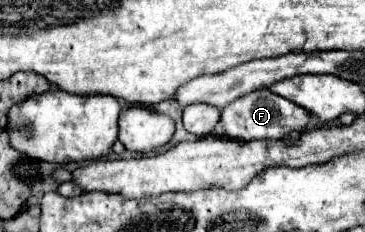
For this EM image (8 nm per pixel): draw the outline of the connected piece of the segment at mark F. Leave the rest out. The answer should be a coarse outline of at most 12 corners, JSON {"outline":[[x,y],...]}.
{"outline":[[271,90],[221,110],[229,140],[281,140],[309,112]]}

